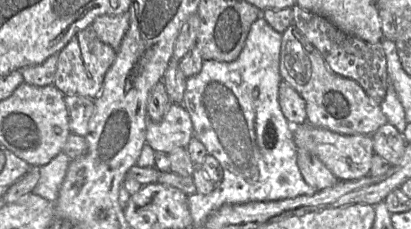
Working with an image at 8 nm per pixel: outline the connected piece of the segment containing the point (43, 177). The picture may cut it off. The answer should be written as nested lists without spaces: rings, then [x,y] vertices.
[[[60,152],[49,163],[41,166],[40,178],[33,193],[54,203],[71,160],[67,154]]]

